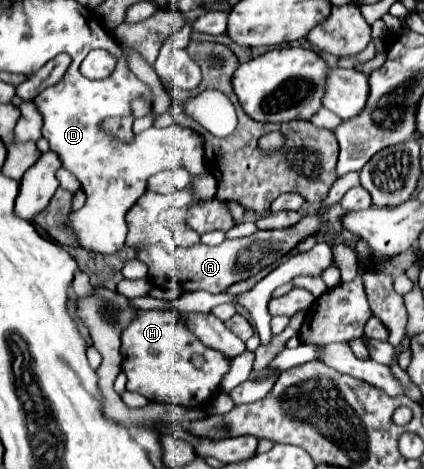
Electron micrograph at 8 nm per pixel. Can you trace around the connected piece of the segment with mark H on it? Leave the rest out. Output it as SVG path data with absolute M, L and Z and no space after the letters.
M144 310L122 332L122 372L128 376L126 390L138 392L150 402L174 406L206 404L220 390L224 374L230 370L230 358L204 346L182 322L166 310Z

